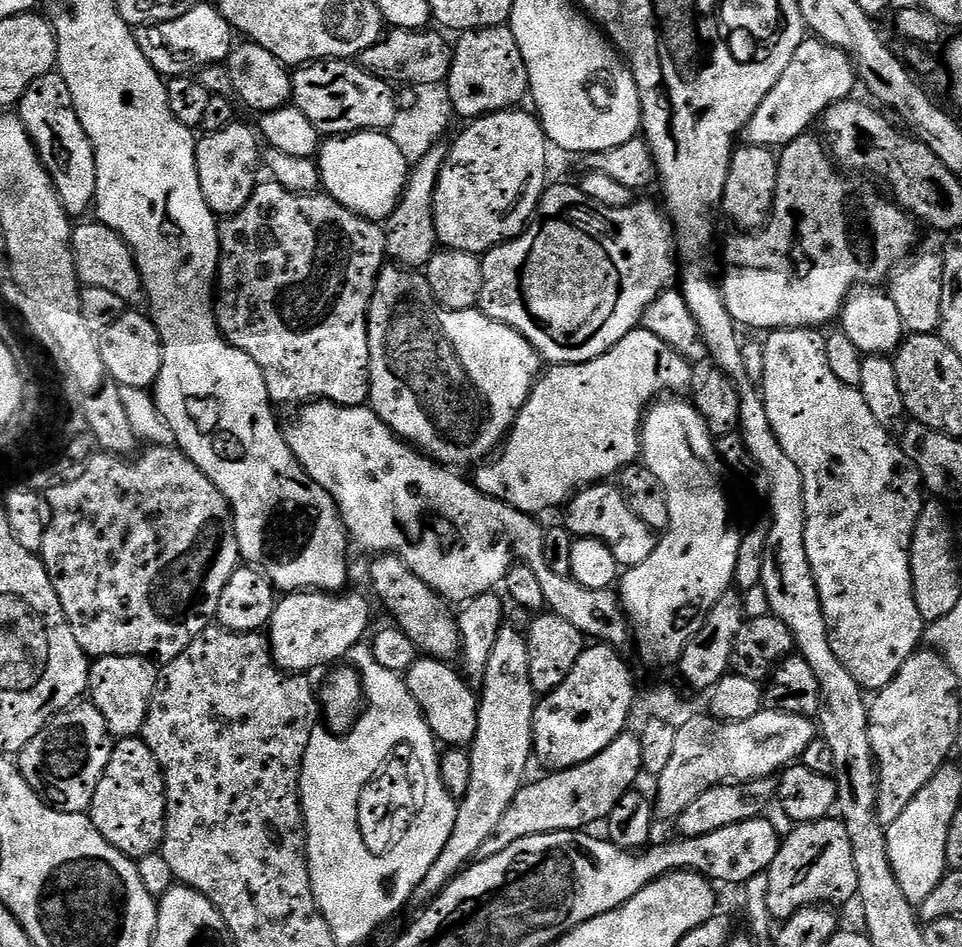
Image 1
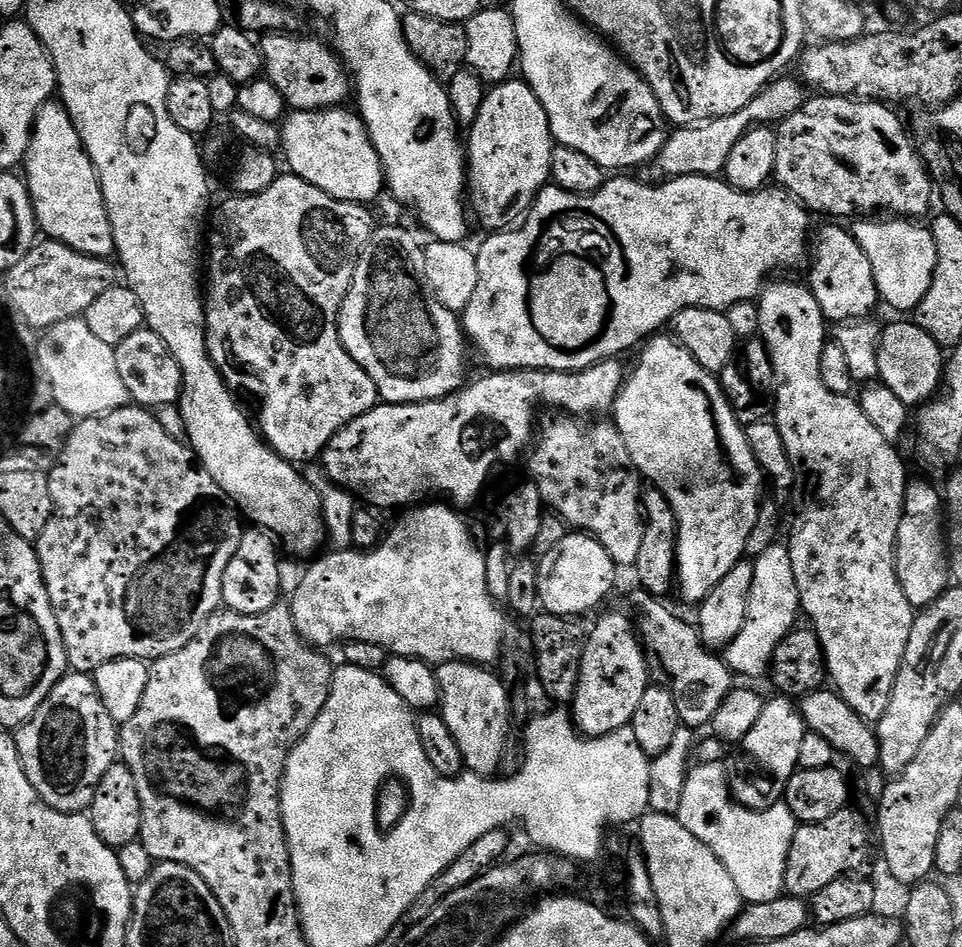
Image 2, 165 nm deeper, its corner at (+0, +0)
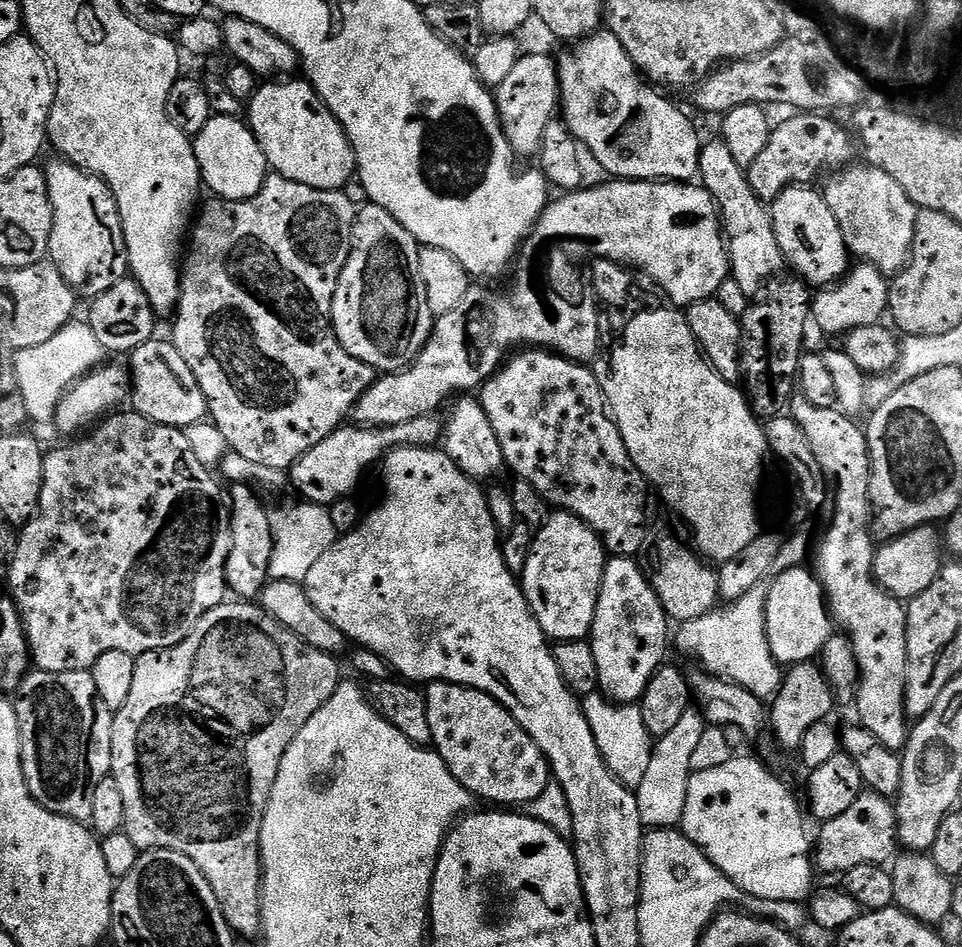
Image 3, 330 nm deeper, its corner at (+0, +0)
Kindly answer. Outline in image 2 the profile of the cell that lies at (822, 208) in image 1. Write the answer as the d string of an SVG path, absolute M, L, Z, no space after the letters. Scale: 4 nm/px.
M680 176L677 180L665 180L655 186L644 184L636 180L609 179L590 196L579 196L555 186L545 187L543 192L537 194L519 227L493 232L487 237L489 240L476 252L478 286L474 289L474 298L470 298L470 306L466 306L462 313L462 323L467 339L474 345L475 351L477 348L484 355L489 369L538 368L545 372L580 372L603 360L619 357L619 352L628 352L632 347L635 349L645 338L657 335L663 329L660 327L663 324L665 327L683 308L727 310L743 300L755 301L769 283L771 272L784 274L787 268L796 268L803 260L805 263L810 248L810 213L795 196L779 186L765 186L758 192L739 192L715 176Z

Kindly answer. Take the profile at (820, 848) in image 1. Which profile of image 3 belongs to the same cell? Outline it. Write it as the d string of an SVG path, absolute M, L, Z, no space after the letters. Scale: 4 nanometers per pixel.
M867 790L861 792L858 802L854 802L854 806L850 806L850 810L846 810L846 814L838 814L838 818L823 821L823 823L819 825L819 828L820 837L818 837L817 840L815 837L814 840L814 864L819 871L821 868L821 870L824 872L837 872L837 874L843 874L845 872L849 872L850 870L854 870L854 866L866 866L867 864L887 865L898 852L898 841L896 839L896 809L893 801L889 799L889 797L880 796L876 792L870 792Z

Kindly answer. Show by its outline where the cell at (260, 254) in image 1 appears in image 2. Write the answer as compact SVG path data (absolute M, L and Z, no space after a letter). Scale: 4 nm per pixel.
M280 174L272 185L266 187L261 193L252 195L233 195L233 200L228 200L220 209L215 209L210 220L210 231L206 236L206 307L204 310L204 323L208 334L208 356L214 362L224 381L228 383L233 393L249 392L260 403L260 424L258 431L265 444L277 452L284 460L290 460L297 466L304 466L315 461L324 451L324 447L334 438L338 430L342 430L354 418L366 414L376 407L378 397L376 387L354 362L351 354L344 349L340 341L340 307L350 290L350 282L354 278L356 263L361 250L372 237L374 223L369 209L363 204L351 204L345 200L335 200L333 196L327 196L318 186L314 186L309 180L303 180L300 176Z

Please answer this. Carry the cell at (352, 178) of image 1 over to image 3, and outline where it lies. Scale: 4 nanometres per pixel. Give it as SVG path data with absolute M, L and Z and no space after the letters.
M276 78L257 87L246 104L246 123L265 152L269 169L323 192L347 189L357 175L356 155L338 118L307 79Z

